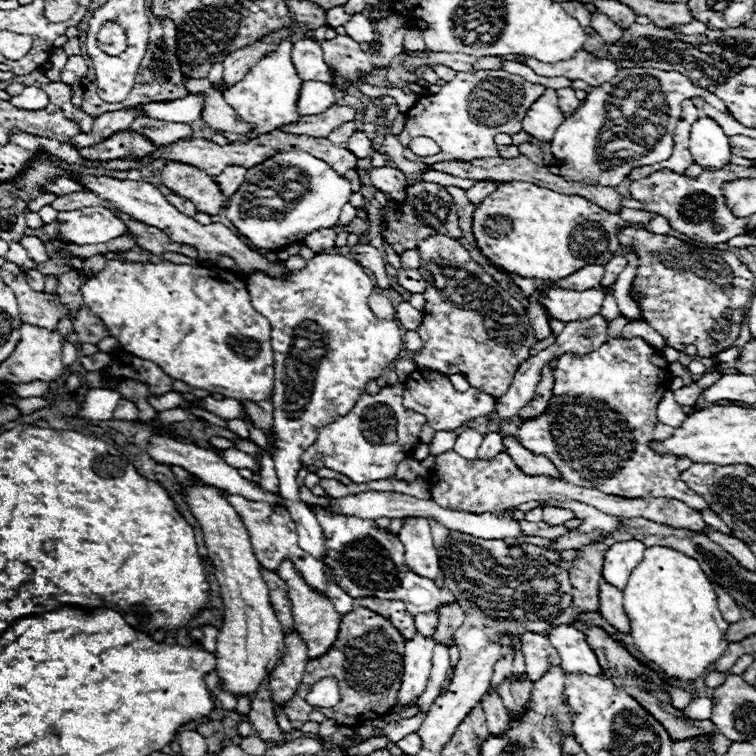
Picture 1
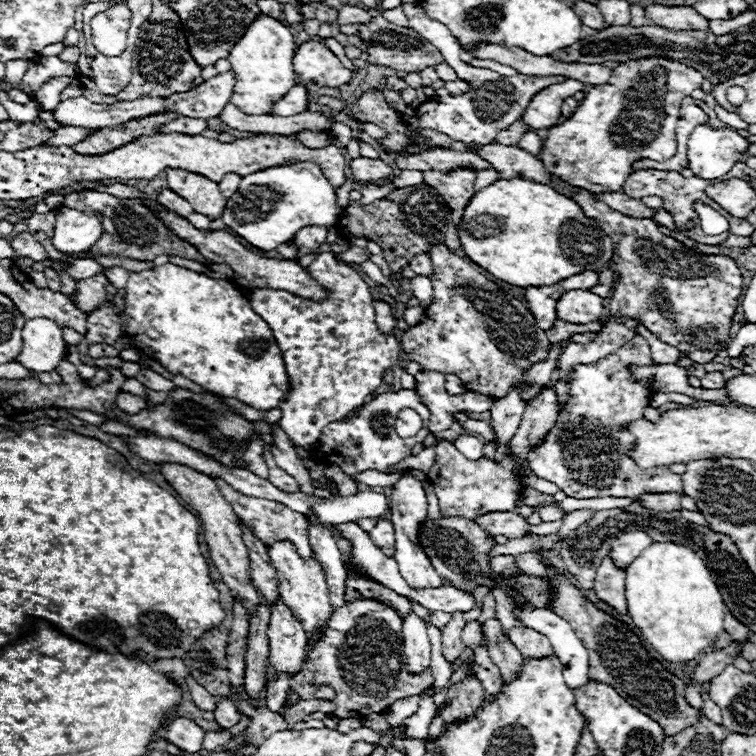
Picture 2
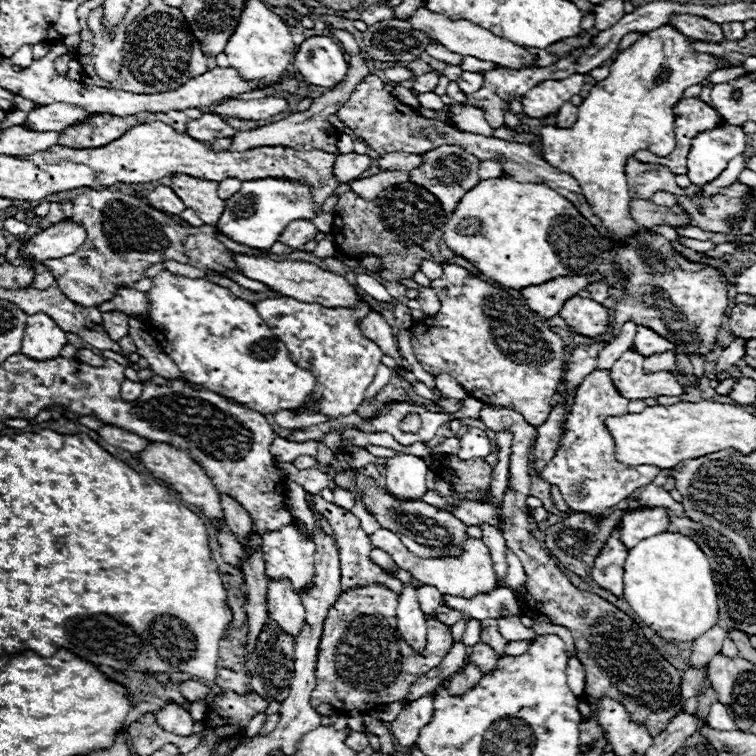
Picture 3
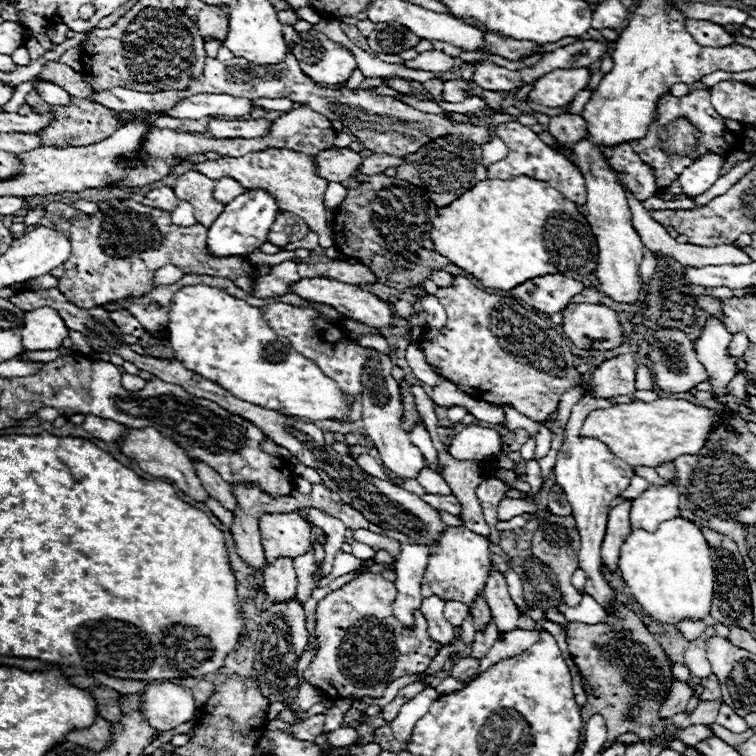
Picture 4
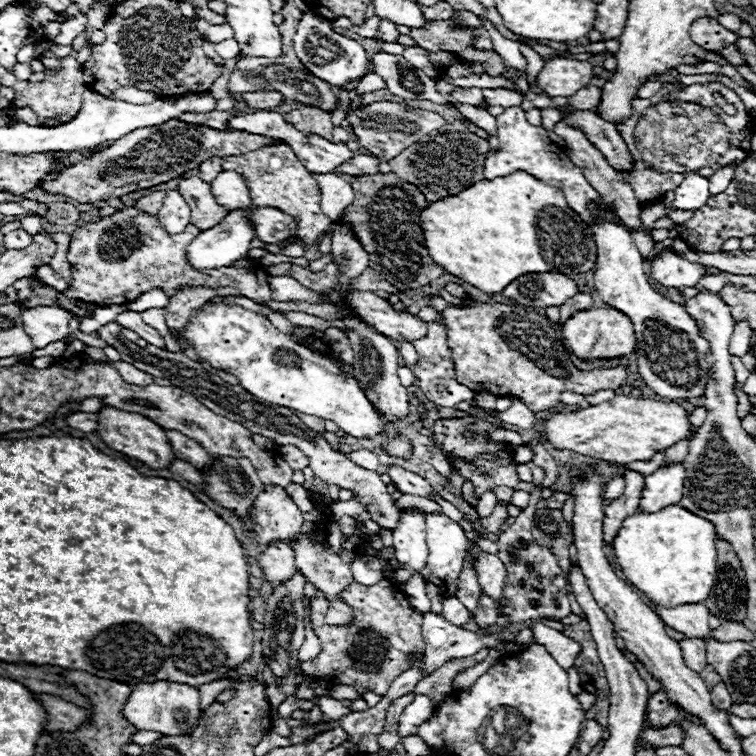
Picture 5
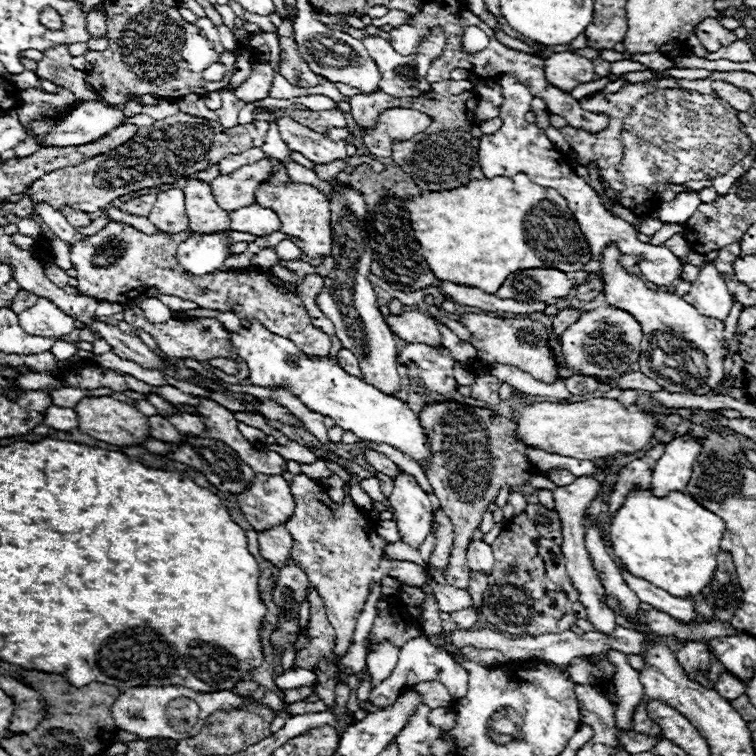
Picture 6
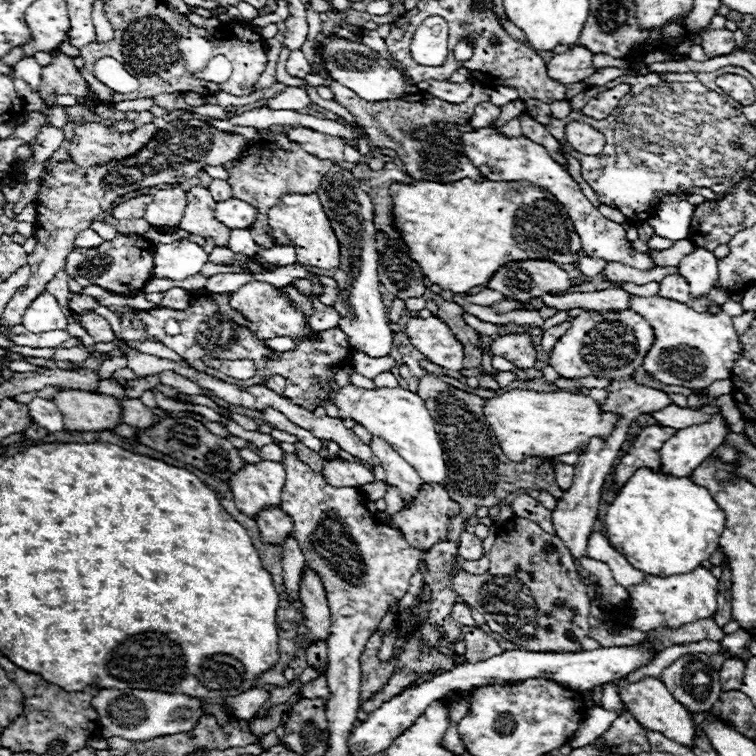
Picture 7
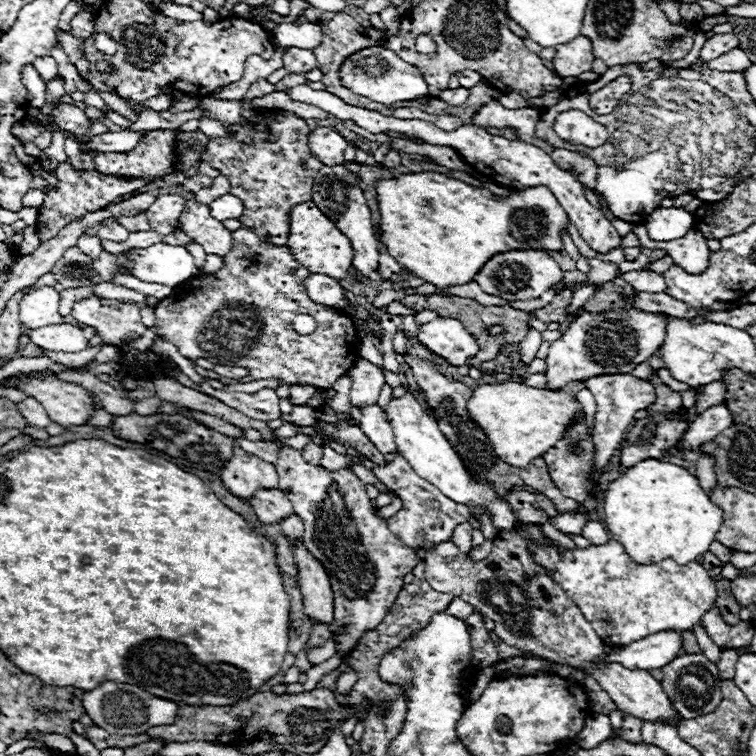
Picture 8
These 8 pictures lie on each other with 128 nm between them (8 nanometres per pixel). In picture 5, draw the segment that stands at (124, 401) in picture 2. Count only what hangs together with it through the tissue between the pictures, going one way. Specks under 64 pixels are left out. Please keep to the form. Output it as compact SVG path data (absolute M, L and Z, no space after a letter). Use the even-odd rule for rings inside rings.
M108 362L112 368L116 368L120 372L120 376L128 382L128 384L136 384L136 386L144 386L144 384L152 384L154 382L154 376L148 374L148 372L142 372L138 368L134 368L132 364L128 362Z

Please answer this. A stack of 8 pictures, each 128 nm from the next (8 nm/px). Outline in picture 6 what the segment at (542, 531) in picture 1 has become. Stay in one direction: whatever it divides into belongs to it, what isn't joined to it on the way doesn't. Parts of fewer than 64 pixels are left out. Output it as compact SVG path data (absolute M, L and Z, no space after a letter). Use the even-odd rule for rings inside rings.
M364 448L364 450L362 450L362 456L364 456L364 460L366 460L374 470L378 470L378 472L382 472L382 474L394 478L394 474L396 474L396 464L390 462L384 454Z

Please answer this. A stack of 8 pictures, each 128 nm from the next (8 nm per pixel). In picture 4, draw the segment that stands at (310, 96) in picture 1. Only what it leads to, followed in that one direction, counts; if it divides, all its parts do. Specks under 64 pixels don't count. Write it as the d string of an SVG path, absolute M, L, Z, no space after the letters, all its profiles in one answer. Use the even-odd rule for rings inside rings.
M204 94L204 96L190 96L188 100L180 100L176 108L162 110L162 112L148 112L158 116L172 116L172 118L204 118L204 116L226 116L226 118L240 118L248 116L254 110L248 98L234 98L228 94Z

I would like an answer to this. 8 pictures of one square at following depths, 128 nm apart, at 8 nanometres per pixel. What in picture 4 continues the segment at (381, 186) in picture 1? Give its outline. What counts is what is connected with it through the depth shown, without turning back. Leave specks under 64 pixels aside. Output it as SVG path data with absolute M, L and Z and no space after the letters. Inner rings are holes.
M328 148L312 156L316 160L316 172L328 182L344 182L356 174L362 156L350 148Z

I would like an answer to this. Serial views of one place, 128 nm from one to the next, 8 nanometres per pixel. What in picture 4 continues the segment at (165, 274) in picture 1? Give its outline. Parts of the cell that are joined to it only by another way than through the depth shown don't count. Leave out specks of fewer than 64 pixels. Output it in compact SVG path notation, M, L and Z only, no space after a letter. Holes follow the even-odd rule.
M186 286L174 294L172 308L170 308L170 324L166 328L166 336L170 338L170 344L176 352L176 358L196 374L210 378L218 382L222 388L230 390L240 400L258 404L262 408L270 410L282 410L288 416L298 418L310 418L316 420L338 420L338 422L350 422L346 420L352 412L354 398L342 392L342 388L324 376L320 368L308 360L306 356L300 356L290 344L288 338L280 336L266 324L260 310L246 304L244 300L232 298L224 290L210 288L210 286Z

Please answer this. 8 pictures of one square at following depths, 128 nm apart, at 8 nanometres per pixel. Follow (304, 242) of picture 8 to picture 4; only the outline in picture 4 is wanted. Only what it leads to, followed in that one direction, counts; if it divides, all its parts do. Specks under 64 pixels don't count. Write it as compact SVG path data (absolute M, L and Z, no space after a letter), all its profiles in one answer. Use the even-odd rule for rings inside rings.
M268 148L262 152L250 152L242 158L222 156L220 160L206 160L206 162L196 164L196 170L212 180L232 176L246 190L264 188L264 192L272 192L272 196L276 196L276 204L280 204L282 210L298 214L302 220L306 220L306 224L312 232L320 234L326 230L324 192L326 192L328 182L324 178L316 176L316 172L312 168L312 160L304 152L296 152L296 150L288 150L288 148Z

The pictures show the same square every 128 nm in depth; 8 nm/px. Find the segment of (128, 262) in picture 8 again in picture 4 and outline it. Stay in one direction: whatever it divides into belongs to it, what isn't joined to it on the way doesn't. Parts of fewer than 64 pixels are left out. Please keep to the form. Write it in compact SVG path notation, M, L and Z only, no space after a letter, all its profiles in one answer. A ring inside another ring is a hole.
M244 192L232 202L226 204L224 212L216 218L216 222L208 228L206 250L214 256L246 256L260 248L266 242L270 224L280 208L274 204L274 198L266 192Z

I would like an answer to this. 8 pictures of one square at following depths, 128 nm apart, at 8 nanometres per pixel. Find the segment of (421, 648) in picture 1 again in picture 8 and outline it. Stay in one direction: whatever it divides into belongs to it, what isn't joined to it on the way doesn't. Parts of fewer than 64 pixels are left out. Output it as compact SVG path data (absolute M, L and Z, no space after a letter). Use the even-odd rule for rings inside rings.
M368 404L368 406L362 408L360 428L382 454L388 454L388 452L396 450L392 428L386 422L384 410L378 404Z

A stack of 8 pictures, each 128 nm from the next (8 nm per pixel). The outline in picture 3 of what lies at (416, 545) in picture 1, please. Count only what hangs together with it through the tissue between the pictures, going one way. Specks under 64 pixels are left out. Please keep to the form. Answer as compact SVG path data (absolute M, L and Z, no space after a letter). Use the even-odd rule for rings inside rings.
M398 454L386 460L386 488L402 498L420 498L426 492L428 466L420 456ZM428 584L418 588L418 602L420 602L420 608L422 608L422 612L426 616L434 616L436 608L440 608L444 604L442 602L442 594L436 588L428 586Z

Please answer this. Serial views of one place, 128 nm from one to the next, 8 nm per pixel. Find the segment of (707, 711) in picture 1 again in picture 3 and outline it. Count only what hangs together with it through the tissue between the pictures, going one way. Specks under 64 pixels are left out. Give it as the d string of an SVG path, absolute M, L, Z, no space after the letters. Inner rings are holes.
M720 702L712 704L708 714L708 724L714 730L736 730L736 722L732 720L732 716L728 716L728 708L724 708L724 704Z

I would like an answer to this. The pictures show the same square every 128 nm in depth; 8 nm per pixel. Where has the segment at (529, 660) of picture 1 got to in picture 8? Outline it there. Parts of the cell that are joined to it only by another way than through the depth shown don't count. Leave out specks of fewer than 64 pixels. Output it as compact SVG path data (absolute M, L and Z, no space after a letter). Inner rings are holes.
M468 522L458 524L452 532L452 542L462 550L462 552L470 552L472 550L472 526Z

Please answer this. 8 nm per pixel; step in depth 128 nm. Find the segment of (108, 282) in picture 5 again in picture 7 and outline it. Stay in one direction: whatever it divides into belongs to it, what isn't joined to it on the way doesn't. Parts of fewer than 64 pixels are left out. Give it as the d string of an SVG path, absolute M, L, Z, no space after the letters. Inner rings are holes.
M120 234L118 238L114 238L110 242L102 242L98 248L92 248L92 250L74 248L66 256L64 272L72 280L76 280L80 286L98 284L98 286L102 286L114 294L132 296L134 292L138 292L148 282L148 276L152 270L152 248L154 246L140 236ZM250 282L246 286L242 286L240 290L236 290L232 294L230 304L238 310L242 310L242 314L250 320L248 328L252 332L256 332L260 338L274 338L274 336L306 336L304 326L304 318L300 312L296 312L292 306L286 304L286 296L278 294L276 286L270 286L266 282Z

